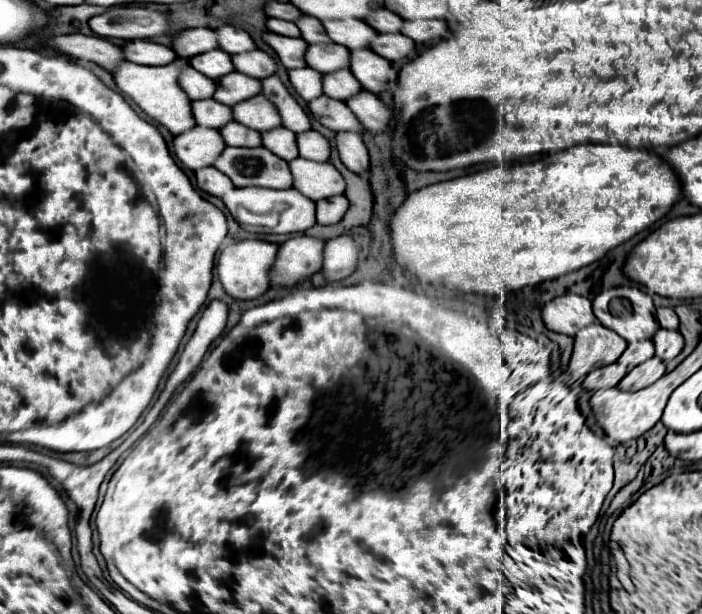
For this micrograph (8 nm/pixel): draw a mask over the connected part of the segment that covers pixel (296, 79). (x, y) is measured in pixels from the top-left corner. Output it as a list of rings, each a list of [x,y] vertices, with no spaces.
[[[301,67],[301,69],[289,69],[287,73],[289,73],[291,85],[305,101],[311,101],[323,93],[319,71],[311,69],[311,67]]]

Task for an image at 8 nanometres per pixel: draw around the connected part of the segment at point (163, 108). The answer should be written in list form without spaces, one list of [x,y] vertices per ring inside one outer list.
[[[175,59],[175,63],[163,67],[145,67],[145,65],[121,61],[119,67],[115,67],[113,71],[113,79],[117,89],[129,95],[153,121],[165,125],[173,135],[179,135],[195,125],[195,119],[191,117],[191,101],[187,99],[187,95],[183,95],[183,89],[177,83],[177,75],[183,65],[187,65],[185,59]]]

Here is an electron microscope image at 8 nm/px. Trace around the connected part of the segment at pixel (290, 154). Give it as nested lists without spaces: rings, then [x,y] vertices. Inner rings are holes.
[[[277,127],[271,131],[261,133],[263,137],[263,147],[267,147],[269,151],[273,151],[275,155],[279,155],[285,161],[291,161],[297,155],[297,147],[295,147],[295,133],[287,131],[285,127]]]

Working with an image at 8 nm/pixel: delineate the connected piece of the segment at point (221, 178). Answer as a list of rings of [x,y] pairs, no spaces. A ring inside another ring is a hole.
[[[203,167],[203,169],[195,171],[195,179],[197,179],[199,189],[203,189],[205,193],[215,195],[215,197],[223,197],[229,189],[233,189],[231,179],[227,179],[227,175],[223,175],[215,167]]]

